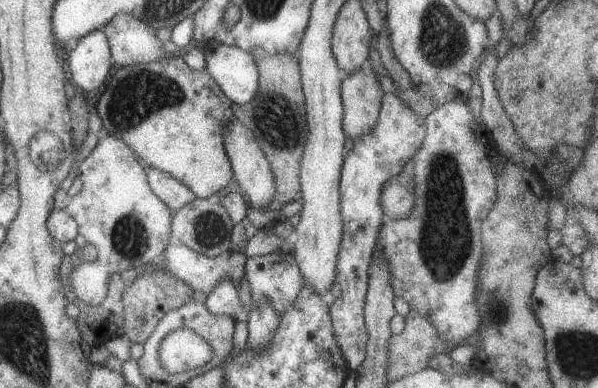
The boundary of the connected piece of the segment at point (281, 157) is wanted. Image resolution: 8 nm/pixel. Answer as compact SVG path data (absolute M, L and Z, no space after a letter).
M255 46L248 52L251 54L252 60L257 68L257 93L254 93L254 96L246 105L232 104L228 114L232 115L234 119L238 119L242 125L246 125L246 129L252 131L251 135L256 141L258 148L262 151L262 154L266 157L273 174L275 182L274 196L269 202L269 205L260 211L278 210L289 202L299 201L299 199L301 199L298 178L299 164L308 131L305 123L305 108L301 91L299 68L297 67L297 59L284 51L268 54L259 46Z

